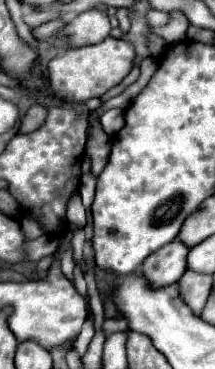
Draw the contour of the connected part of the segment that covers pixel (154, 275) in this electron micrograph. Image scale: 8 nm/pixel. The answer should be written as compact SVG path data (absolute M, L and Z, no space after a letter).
M174 240L150 254L140 268L140 274L152 288L176 284L178 278L186 272L186 254L188 248Z

